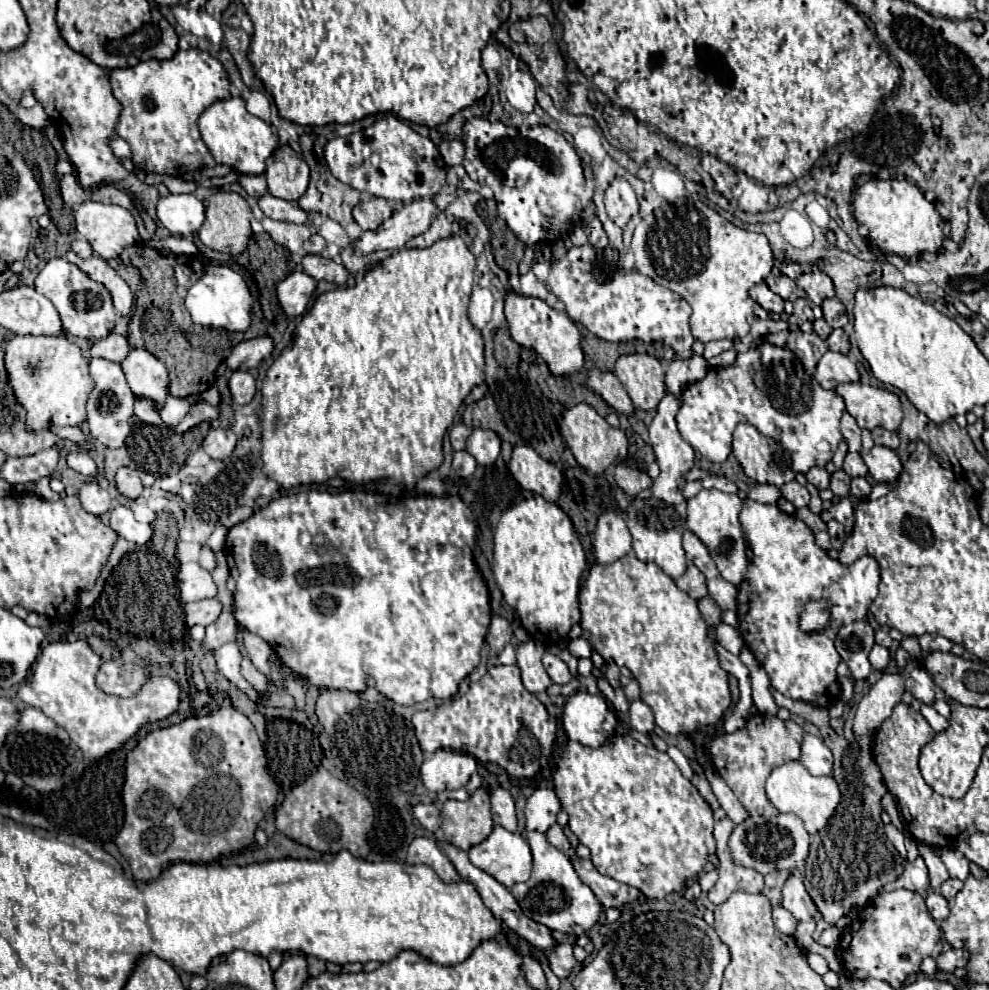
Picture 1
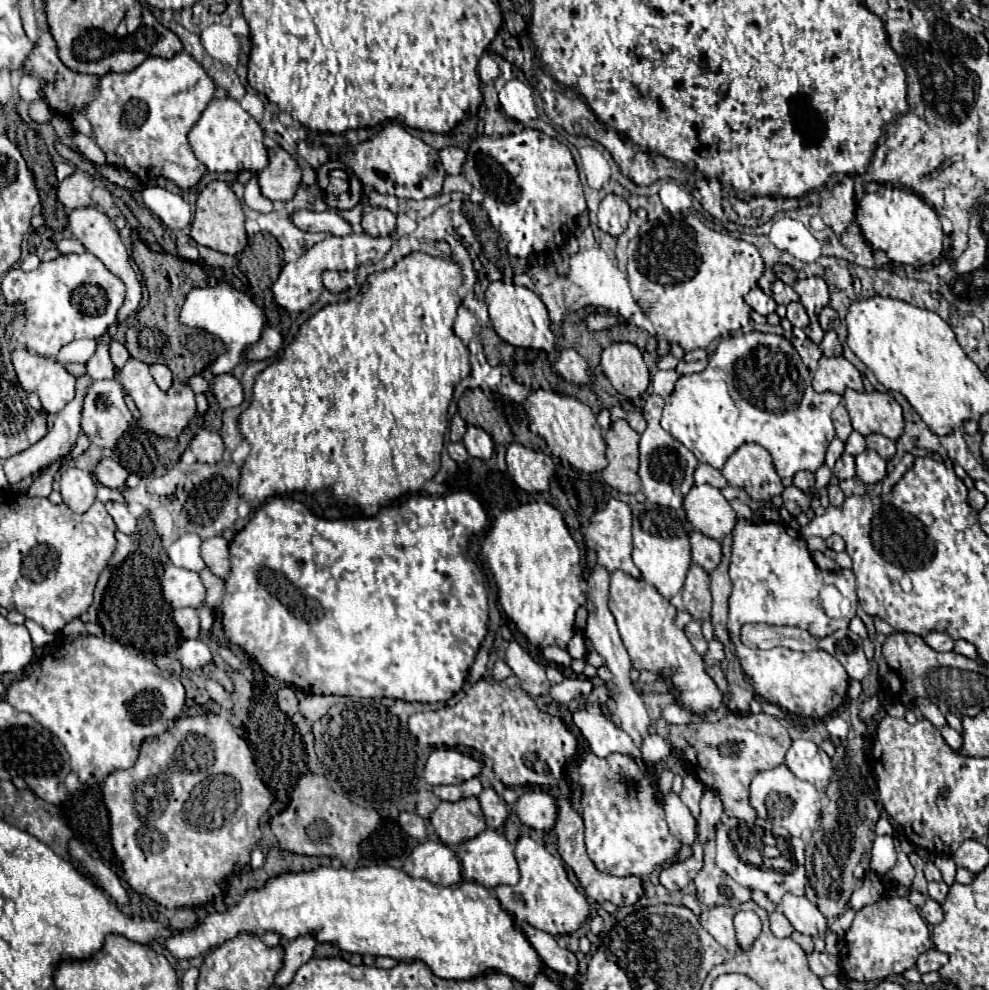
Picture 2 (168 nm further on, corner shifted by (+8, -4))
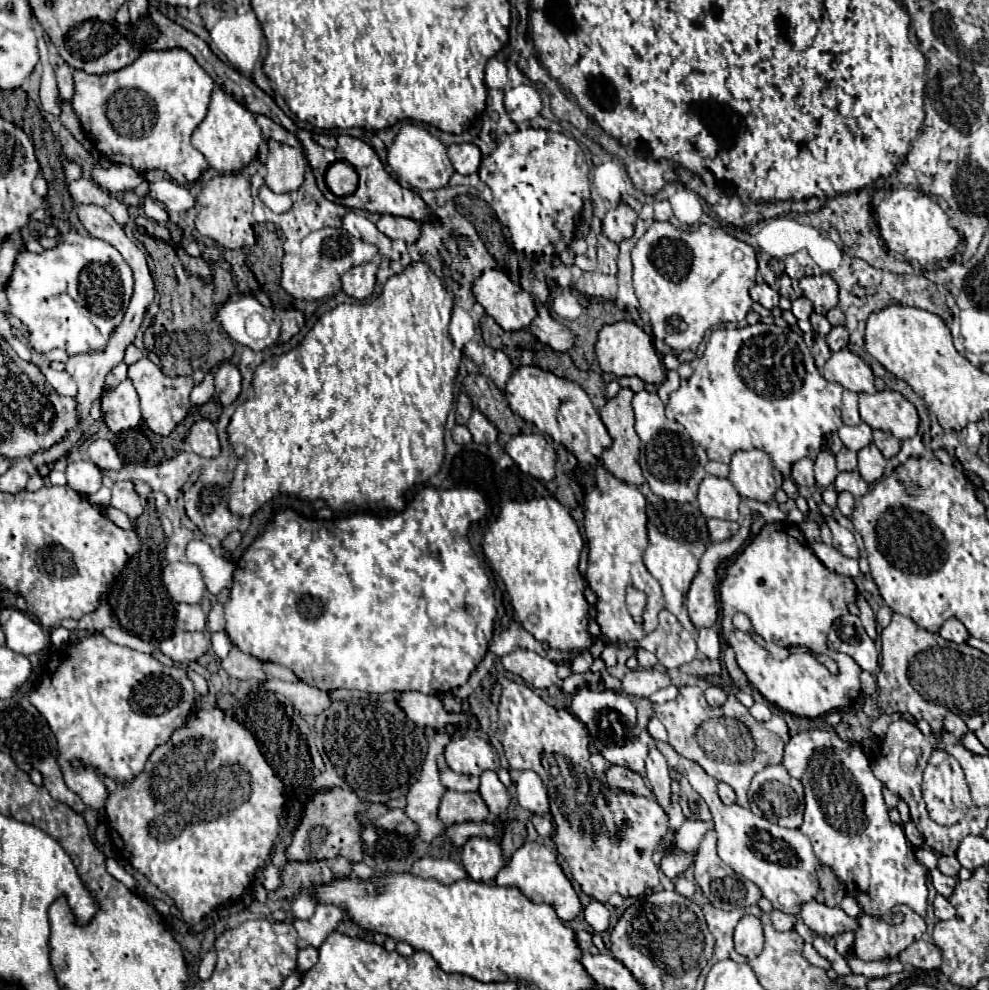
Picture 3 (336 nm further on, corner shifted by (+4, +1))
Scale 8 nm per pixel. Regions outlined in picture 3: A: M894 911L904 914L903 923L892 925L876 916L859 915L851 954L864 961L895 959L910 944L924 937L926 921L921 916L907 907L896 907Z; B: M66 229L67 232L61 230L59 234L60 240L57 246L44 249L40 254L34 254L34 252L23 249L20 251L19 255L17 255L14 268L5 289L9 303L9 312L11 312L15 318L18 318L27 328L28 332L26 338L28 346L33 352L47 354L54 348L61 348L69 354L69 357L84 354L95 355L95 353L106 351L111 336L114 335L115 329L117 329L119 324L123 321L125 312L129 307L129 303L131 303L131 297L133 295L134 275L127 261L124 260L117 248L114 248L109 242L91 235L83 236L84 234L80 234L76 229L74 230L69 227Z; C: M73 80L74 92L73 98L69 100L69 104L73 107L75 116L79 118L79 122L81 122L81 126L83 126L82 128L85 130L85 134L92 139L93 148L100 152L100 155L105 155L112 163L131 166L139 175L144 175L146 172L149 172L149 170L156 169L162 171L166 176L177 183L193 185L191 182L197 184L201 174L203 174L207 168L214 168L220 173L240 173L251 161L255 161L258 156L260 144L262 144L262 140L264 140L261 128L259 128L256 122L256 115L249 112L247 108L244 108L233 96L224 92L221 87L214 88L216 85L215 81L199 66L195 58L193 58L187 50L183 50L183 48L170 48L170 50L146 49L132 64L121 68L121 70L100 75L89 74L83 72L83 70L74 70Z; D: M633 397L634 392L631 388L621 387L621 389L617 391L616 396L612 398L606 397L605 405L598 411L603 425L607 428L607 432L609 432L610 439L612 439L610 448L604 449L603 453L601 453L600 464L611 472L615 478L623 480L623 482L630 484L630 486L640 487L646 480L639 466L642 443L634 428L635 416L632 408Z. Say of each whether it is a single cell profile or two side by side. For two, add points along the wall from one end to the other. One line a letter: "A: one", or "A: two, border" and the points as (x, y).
A: one
B: one
C: two, border (214, 88), (210, 94), (206, 113), (189, 138), (190, 143), (204, 157), (210, 167)
D: one

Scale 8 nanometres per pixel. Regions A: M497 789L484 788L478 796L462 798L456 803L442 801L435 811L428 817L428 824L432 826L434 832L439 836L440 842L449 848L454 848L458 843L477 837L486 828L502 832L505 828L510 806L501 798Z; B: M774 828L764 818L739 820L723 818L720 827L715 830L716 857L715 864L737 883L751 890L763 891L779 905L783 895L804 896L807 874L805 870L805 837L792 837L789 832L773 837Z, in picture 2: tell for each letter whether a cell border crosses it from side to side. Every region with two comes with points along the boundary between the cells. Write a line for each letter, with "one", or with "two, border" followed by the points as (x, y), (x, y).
A: two, border (477, 796), (476, 799), (482, 810), (487, 827)
B: one

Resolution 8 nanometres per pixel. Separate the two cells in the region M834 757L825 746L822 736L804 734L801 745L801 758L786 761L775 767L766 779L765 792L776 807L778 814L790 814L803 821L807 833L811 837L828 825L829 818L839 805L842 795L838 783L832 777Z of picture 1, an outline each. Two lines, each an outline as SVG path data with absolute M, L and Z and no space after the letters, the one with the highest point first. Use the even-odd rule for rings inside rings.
M804 734L799 761L811 775L832 776L834 757L822 736Z
M799 760L786 761L783 765L775 767L766 779L765 792L778 814L798 817L800 821L803 821L811 837L828 825L829 818L842 798L838 783L832 776L811 775Z

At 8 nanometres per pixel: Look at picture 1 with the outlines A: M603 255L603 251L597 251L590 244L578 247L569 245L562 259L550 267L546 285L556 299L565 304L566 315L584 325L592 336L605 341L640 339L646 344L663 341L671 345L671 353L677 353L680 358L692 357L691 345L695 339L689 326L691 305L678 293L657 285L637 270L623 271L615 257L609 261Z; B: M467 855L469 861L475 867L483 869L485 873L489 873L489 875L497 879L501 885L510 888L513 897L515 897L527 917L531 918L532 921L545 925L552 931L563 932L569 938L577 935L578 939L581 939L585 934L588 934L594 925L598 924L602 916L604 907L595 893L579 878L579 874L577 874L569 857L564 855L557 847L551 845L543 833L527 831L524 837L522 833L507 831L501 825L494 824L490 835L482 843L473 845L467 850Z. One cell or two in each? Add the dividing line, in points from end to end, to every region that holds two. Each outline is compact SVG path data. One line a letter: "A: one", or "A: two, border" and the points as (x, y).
A: one
B: two, border (525, 837), (531, 853), (531, 871), (526, 880), (515, 882), (509, 887)

